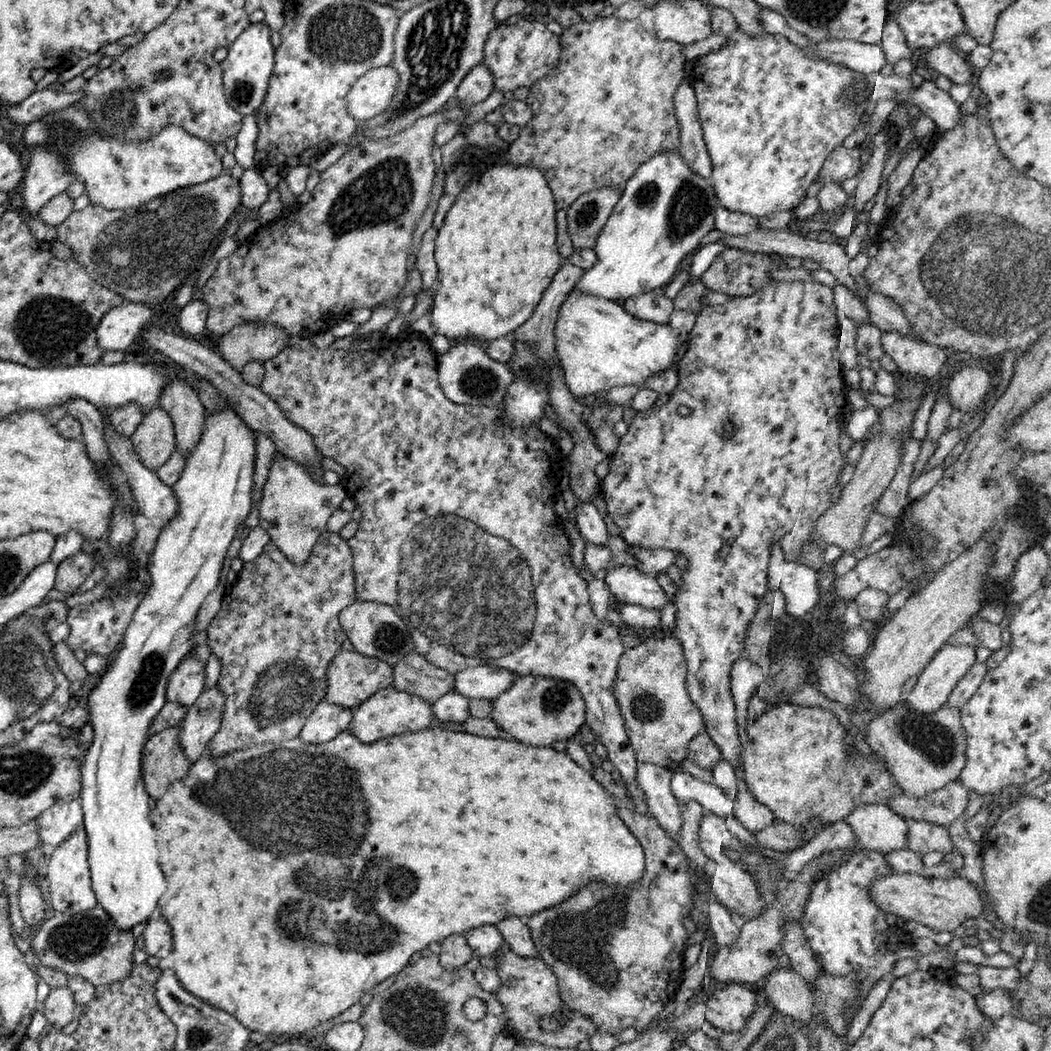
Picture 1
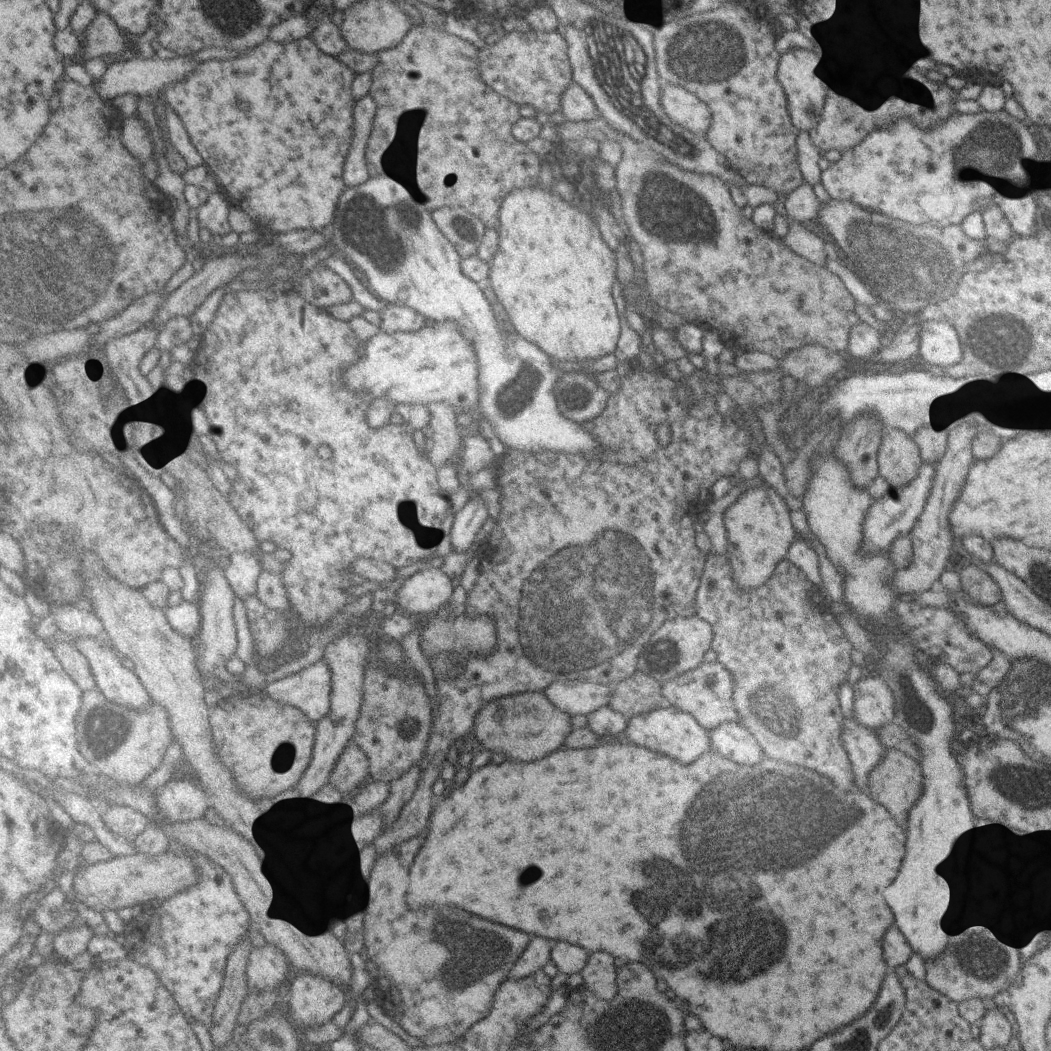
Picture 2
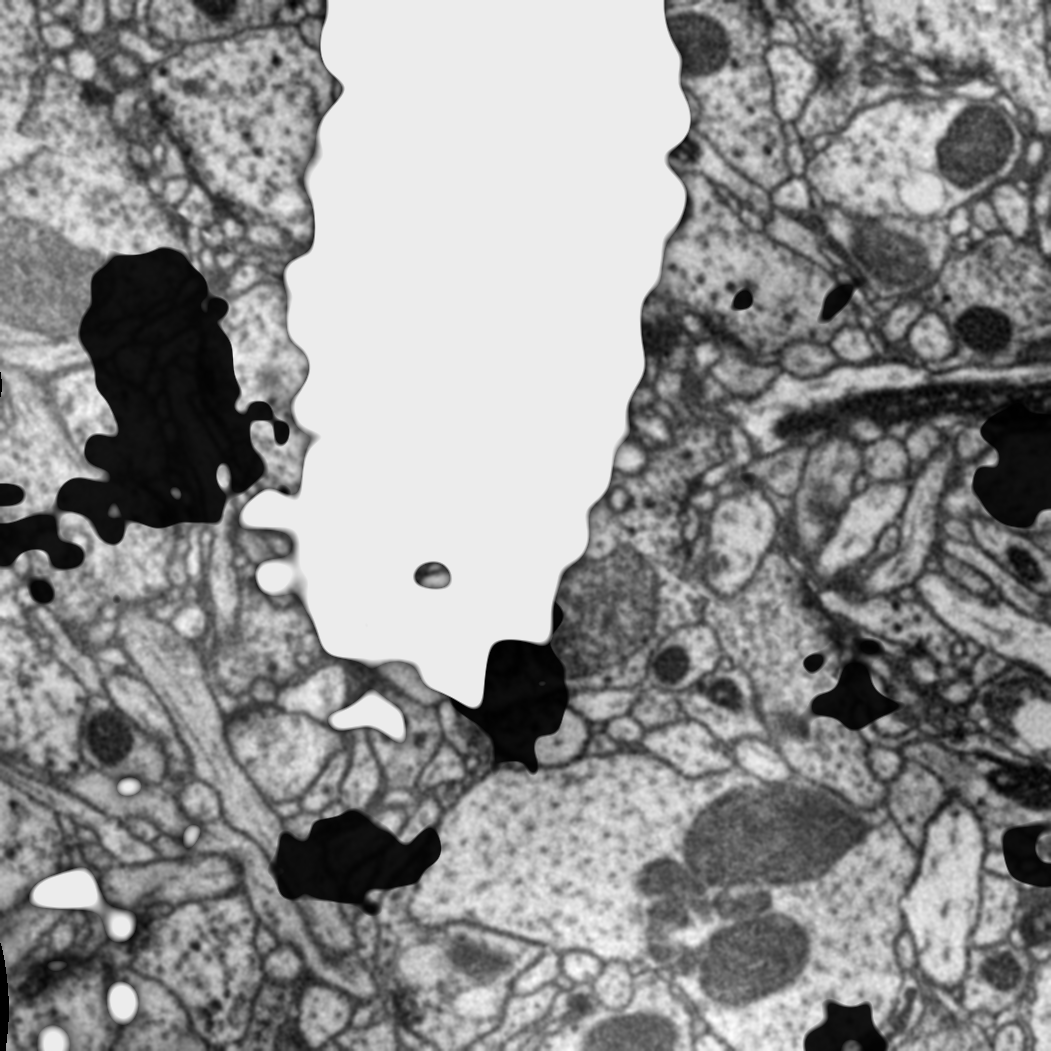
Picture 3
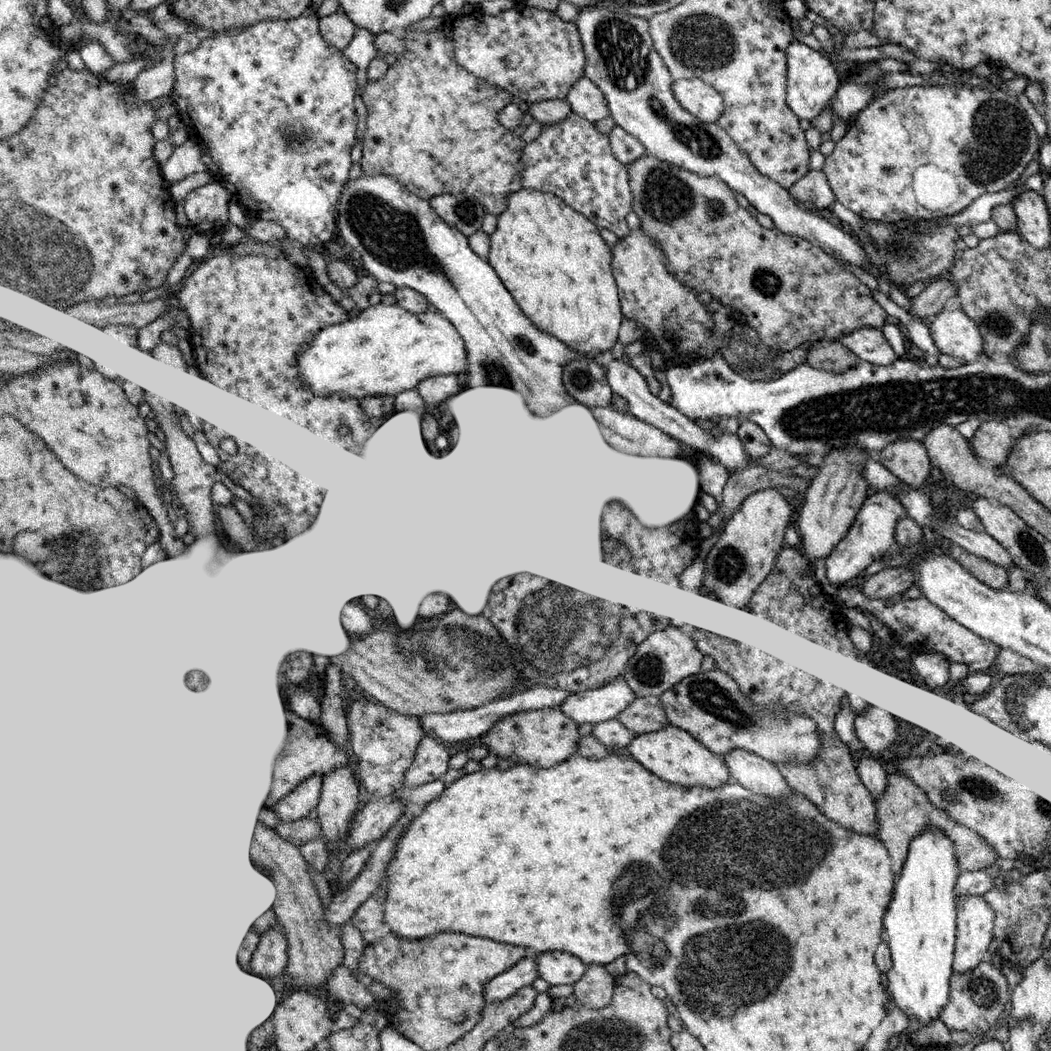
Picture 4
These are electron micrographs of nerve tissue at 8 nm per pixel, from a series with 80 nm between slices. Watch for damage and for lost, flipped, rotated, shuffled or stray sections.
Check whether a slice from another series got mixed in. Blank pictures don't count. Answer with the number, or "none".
none

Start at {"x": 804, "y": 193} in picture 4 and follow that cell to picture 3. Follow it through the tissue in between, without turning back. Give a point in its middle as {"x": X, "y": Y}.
{"x": 795, "y": 196}

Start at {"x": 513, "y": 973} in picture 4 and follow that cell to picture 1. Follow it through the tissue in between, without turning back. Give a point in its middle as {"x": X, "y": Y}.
{"x": 514, "y": 935}

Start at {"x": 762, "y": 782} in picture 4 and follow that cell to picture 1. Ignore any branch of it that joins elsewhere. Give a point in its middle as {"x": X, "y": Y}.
{"x": 326, "y": 722}

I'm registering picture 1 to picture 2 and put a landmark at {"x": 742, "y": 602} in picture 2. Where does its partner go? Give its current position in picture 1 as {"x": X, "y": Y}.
{"x": 311, "y": 588}

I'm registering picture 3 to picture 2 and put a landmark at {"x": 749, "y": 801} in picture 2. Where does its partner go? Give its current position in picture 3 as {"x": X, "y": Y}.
{"x": 762, "y": 809}

